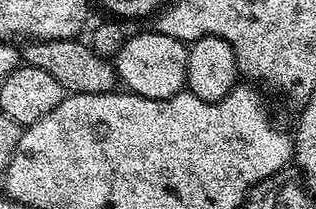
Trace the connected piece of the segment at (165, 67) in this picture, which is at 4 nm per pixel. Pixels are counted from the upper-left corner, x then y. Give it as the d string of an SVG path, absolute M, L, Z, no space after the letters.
M155 31L133 32L114 57L117 78L129 93L137 93L146 99L170 99L185 88L188 51L189 46L185 42L170 35Z

